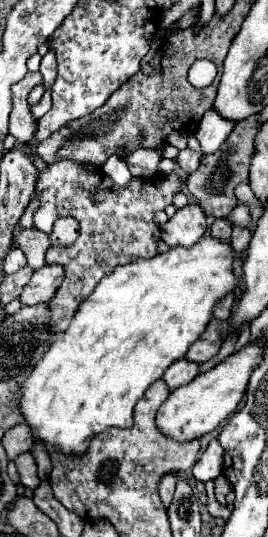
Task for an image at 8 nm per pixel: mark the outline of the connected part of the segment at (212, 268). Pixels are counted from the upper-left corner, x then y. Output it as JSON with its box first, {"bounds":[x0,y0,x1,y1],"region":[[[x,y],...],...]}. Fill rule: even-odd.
{"bounds":[19,234,237,454],"region":[[[205,234],[199,244],[191,248],[173,246],[169,252],[161,252],[149,260],[139,258],[105,276],[95,292],[79,306],[71,328],[67,328],[59,340],[55,338],[51,342],[49,352],[23,382],[19,404],[25,422],[33,428],[33,436],[43,440],[49,452],[57,446],[67,454],[83,454],[87,440],[93,434],[99,434],[109,426],[131,428],[133,406],[145,390],[163,376],[169,364],[183,358],[189,346],[205,332],[207,324],[213,320],[217,300],[235,292],[237,280],[233,274],[233,262],[233,244]]]}

